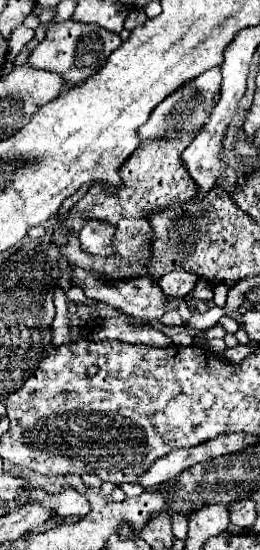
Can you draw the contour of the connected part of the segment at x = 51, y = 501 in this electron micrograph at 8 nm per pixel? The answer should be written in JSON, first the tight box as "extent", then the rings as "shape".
{"extent":[29,488,91,516],"shape":[[[73,488],[63,490],[63,492],[43,492],[43,490],[29,490],[31,500],[39,500],[43,504],[47,504],[49,508],[55,508],[59,516],[87,516],[87,512],[91,512],[91,504],[87,500],[85,494],[75,492]]]}

